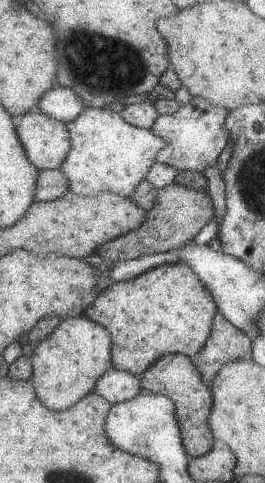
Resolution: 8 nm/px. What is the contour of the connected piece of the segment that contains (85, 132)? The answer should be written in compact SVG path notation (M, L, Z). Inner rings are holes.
M85 108L64 125L68 131L68 155L60 163L68 192L99 195L109 192L128 198L136 183L144 180L154 157L164 148L164 141L151 130L136 128L124 122L118 113L106 108Z

